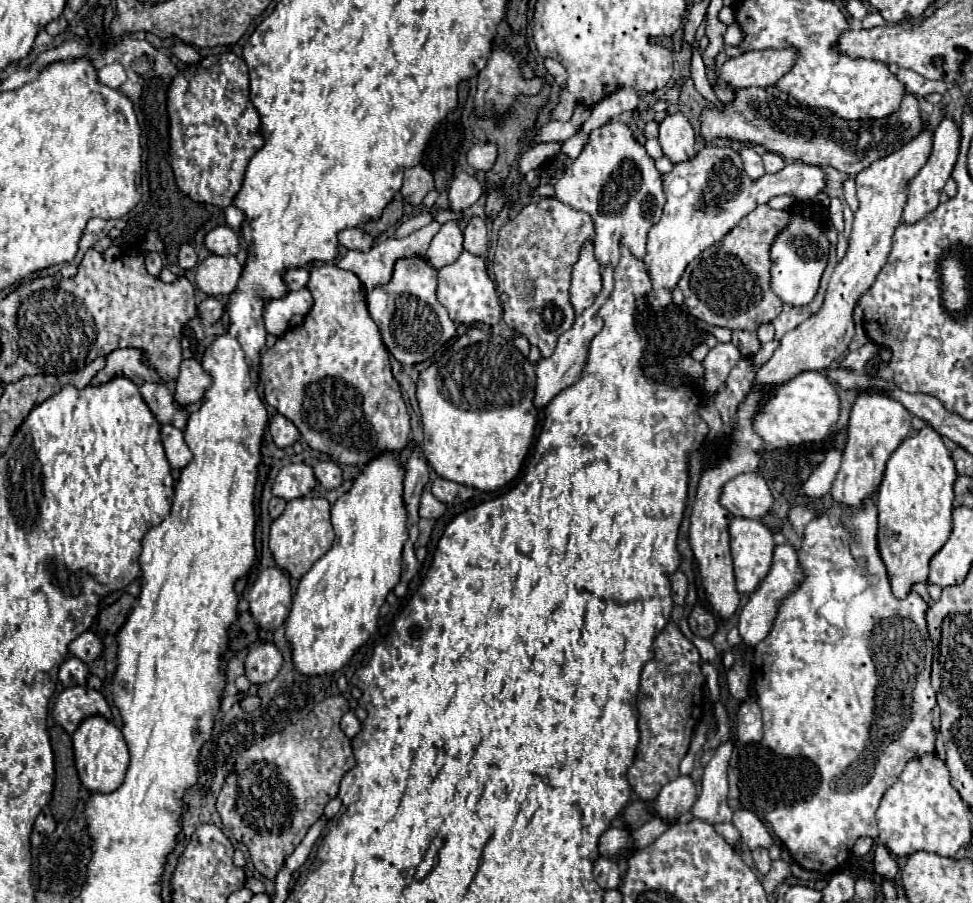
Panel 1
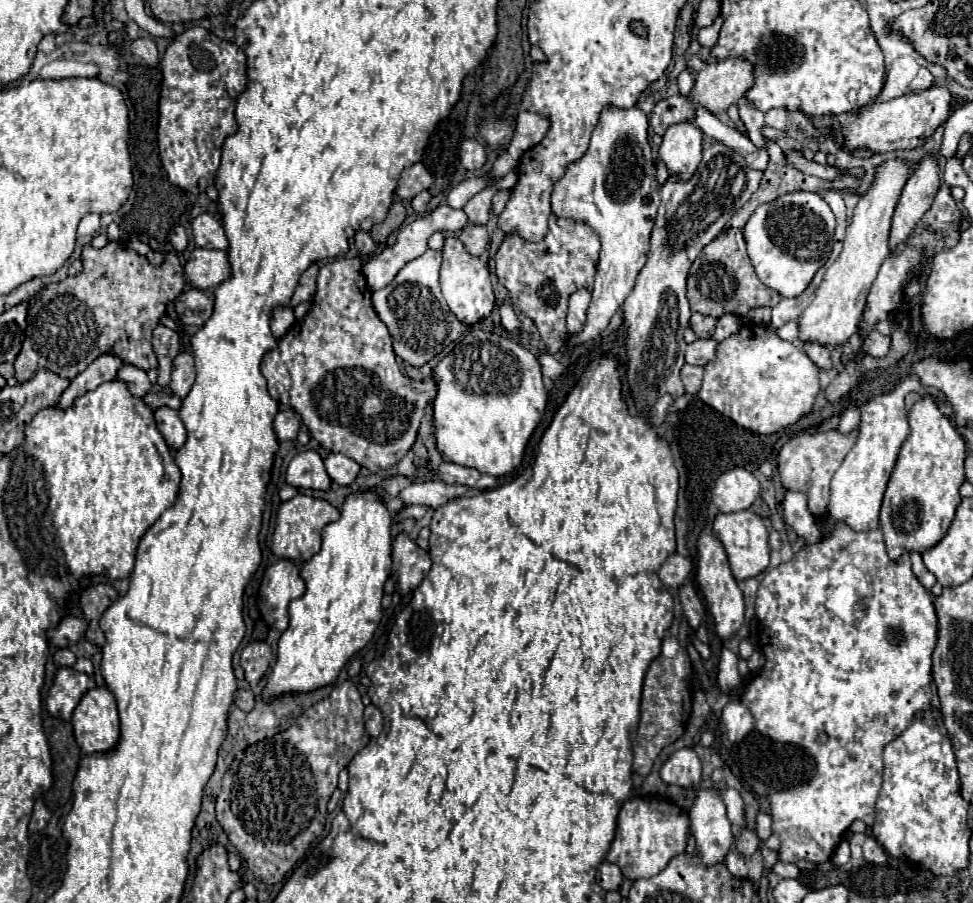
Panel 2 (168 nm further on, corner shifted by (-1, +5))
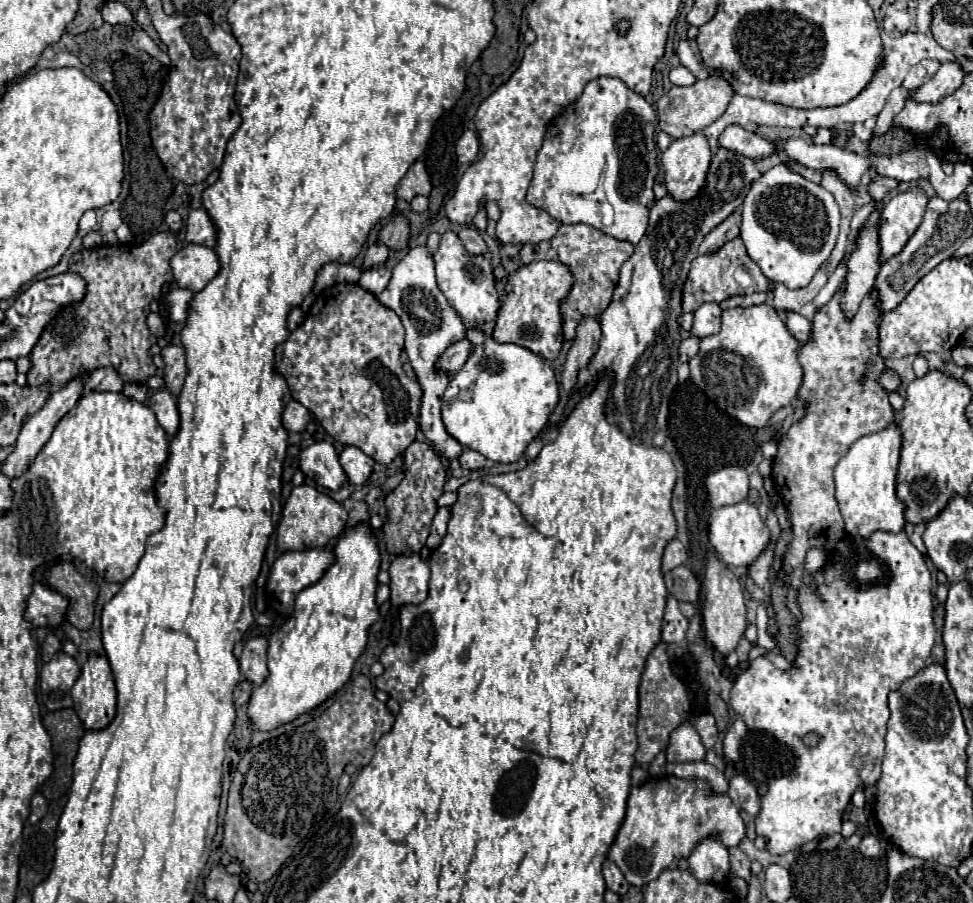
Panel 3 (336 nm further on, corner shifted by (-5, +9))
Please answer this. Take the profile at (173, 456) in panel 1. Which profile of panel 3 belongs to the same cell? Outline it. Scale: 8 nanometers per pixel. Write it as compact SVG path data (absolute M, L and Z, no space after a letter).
M158 390L148 400L148 406L154 410L158 424L166 430L166 434L172 438L176 436L180 428L180 414L176 406L176 396L172 396L168 390Z

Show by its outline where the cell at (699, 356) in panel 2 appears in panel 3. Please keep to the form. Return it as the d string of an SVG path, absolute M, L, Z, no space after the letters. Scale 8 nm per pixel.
M690 336L690 338L682 340L682 344L680 344L680 360L682 362L692 360L698 354L698 350L700 350L700 338Z

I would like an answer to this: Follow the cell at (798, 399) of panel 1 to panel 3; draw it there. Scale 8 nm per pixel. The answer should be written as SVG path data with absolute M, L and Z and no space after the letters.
M762 304L752 308L732 308L724 310L722 330L702 340L700 352L690 360L690 376L712 402L724 408L738 422L752 428L764 428L780 408L788 406L798 396L804 378L798 352L800 342L788 332L786 324L780 320L780 314L772 306Z

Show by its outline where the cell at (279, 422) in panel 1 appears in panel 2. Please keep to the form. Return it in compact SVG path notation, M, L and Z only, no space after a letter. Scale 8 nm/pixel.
M284 408L284 410L280 410L276 414L276 418L274 418L274 432L276 432L280 442L294 440L296 434L298 434L298 428L300 428L300 420L298 420L296 412L292 412L290 408Z

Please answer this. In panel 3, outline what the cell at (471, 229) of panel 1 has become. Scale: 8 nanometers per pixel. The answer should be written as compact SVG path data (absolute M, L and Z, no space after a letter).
M462 228L458 236L470 254L484 254L486 252L486 242L476 228Z

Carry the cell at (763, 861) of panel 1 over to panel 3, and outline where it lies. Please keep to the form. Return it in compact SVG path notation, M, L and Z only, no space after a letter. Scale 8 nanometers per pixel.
M676 776L652 778L642 786L632 786L626 816L608 858L616 862L630 884L644 886L656 880L662 868L676 868L678 860L690 856L694 846L708 834L720 836L728 848L744 840L746 824L728 794L712 796L700 780L686 782Z

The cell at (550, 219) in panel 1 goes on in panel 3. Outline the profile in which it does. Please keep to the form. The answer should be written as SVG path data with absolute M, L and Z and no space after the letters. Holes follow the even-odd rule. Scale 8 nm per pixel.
M560 224L558 234L548 244L524 244L520 250L522 266L534 260L558 260L566 264L572 274L576 276L568 296L560 302L560 316L562 316L562 332L564 340L572 340L576 332L576 324L588 314L602 314L610 304L612 292L618 284L622 264L632 256L634 246L624 244L604 232L596 230L588 224ZM580 308L580 310L578 310Z

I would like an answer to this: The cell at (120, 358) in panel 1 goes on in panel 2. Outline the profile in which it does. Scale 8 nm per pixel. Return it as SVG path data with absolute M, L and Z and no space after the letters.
M108 354L98 356L84 372L80 372L80 376L70 380L70 386L62 392L62 396L58 400L58 408L66 410L72 406L74 398L84 396L86 392L98 388L102 382L114 380L120 366L122 366L122 360L118 360L116 356L108 356Z

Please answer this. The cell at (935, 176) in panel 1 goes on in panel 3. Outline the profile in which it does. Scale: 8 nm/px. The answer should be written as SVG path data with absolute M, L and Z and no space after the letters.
M910 188L906 192L896 194L882 208L880 222L880 260L888 260L904 248L908 236L916 232L920 220L924 216L924 208L928 204L928 196L922 188Z

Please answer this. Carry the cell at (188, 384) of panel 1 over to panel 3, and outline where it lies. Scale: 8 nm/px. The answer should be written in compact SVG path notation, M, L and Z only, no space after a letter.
M168 344L164 350L162 350L162 358L166 362L166 368L164 368L164 378L166 378L166 388L178 396L180 390L182 390L182 384L186 380L186 374L188 374L188 368L186 368L186 352L182 346L174 346L174 344Z

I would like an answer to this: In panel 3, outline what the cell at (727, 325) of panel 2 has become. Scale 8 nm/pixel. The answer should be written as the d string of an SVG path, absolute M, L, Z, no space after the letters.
M702 304L696 312L694 312L694 324L692 324L692 334L706 338L712 336L716 332L720 332L720 324L722 324L722 308L718 304Z

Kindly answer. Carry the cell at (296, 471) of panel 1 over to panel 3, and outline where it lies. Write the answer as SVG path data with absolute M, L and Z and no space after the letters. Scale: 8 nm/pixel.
M316 442L302 450L300 470L318 486L330 490L338 490L346 480L346 474L338 462L338 454L330 442Z

